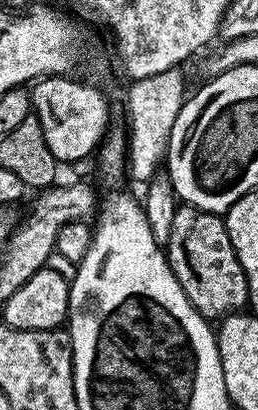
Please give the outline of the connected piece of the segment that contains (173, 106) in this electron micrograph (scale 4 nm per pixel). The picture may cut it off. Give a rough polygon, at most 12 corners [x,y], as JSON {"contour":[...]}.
{"contour":[[181,67],[133,81],[126,172],[155,174],[187,99]]}

